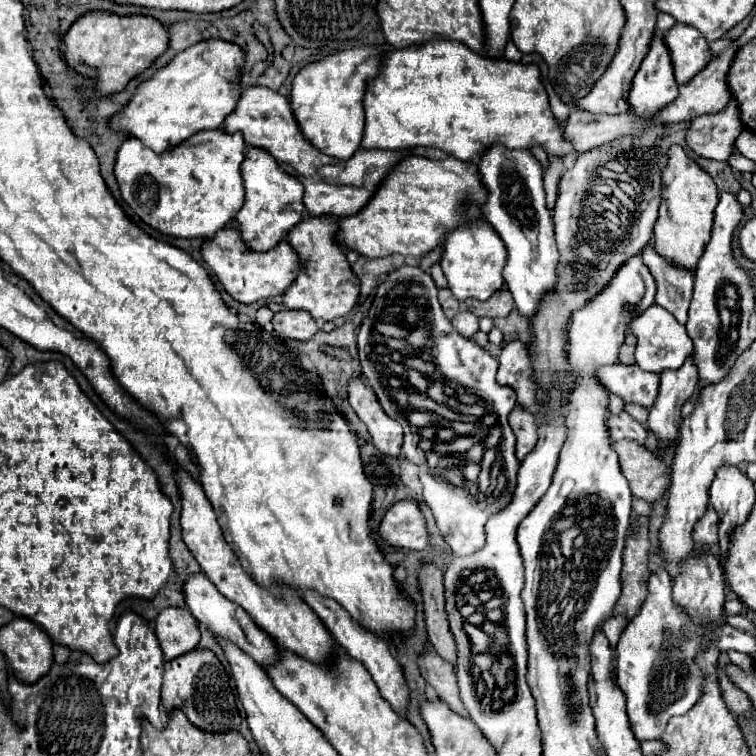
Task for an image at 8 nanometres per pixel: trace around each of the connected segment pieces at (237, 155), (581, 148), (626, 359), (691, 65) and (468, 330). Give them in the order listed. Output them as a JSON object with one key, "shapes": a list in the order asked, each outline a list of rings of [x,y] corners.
{"shapes":[[[[222,130],[198,132],[162,154],[152,152],[138,138],[128,138],[118,150],[114,174],[124,202],[142,222],[176,238],[210,238],[230,224],[232,216],[242,208],[244,184],[240,164],[244,148],[240,132],[224,134]]],[[[572,110],[568,124],[564,128],[564,140],[572,144],[576,152],[586,152],[604,142],[612,142],[618,136],[642,132],[644,122],[634,114],[618,114],[618,116],[594,116],[590,112]]],[[[628,332],[624,338],[624,344],[620,346],[620,354],[618,354],[618,360],[622,364],[634,364],[634,344],[636,344],[634,334]]],[[[674,24],[662,40],[670,52],[674,78],[678,84],[686,84],[694,78],[712,58],[706,38],[696,28],[688,28],[688,24]]],[[[462,310],[460,314],[456,314],[452,318],[452,326],[456,328],[456,332],[464,338],[472,338],[478,332],[478,318],[470,316],[470,312]]]]}

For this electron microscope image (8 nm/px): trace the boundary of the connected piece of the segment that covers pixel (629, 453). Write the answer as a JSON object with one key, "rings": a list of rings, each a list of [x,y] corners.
{"rings":[[[632,440],[612,442],[612,450],[618,454],[620,470],[630,484],[632,496],[654,504],[666,494],[670,478],[660,458]]]}

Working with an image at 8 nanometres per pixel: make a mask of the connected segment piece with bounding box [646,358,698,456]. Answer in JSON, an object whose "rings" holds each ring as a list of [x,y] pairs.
{"rings":[[[692,358],[686,360],[678,372],[660,374],[660,394],[656,404],[650,408],[646,428],[652,430],[658,438],[658,450],[654,454],[668,450],[670,444],[678,438],[680,428],[680,410],[686,400],[694,396],[698,388],[698,370],[694,368]]]}

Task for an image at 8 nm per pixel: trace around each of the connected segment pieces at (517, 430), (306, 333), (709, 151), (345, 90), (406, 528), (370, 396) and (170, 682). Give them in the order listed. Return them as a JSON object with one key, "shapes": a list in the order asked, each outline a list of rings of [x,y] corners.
{"shapes":[[[[514,408],[508,416],[510,428],[516,434],[516,458],[524,460],[526,454],[530,454],[536,446],[538,440],[538,432],[536,432],[536,422],[534,416],[530,412],[526,412],[524,408]]],[[[280,310],[272,318],[272,326],[276,334],[296,340],[310,340],[318,332],[316,320],[302,310]]],[[[730,100],[726,112],[718,116],[700,116],[692,122],[686,132],[686,144],[702,158],[724,162],[732,154],[732,146],[742,130],[738,108],[734,100]]],[[[380,46],[350,48],[312,62],[294,76],[290,92],[292,112],[304,138],[322,154],[346,160],[360,148],[364,132],[362,96],[366,92],[366,82],[376,76],[382,56],[384,50]]],[[[400,500],[384,514],[378,534],[384,542],[404,550],[426,550],[430,546],[426,518],[416,502]]],[[[350,380],[350,392],[348,392],[350,406],[358,414],[358,418],[366,424],[374,448],[390,458],[400,458],[400,446],[404,430],[402,426],[392,420],[382,406],[378,404],[378,398],[374,396],[372,388],[362,380]]],[[[194,650],[190,656],[178,656],[164,668],[162,682],[162,704],[168,714],[182,710],[186,718],[204,732],[224,734],[240,728],[240,712],[236,708],[236,698],[230,688],[230,678],[220,664],[220,660],[210,650]]]]}

